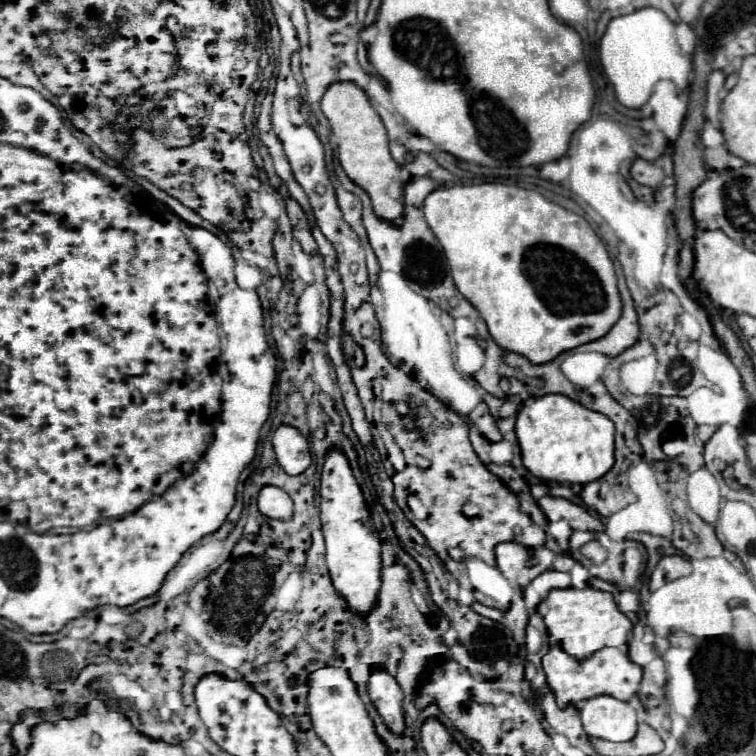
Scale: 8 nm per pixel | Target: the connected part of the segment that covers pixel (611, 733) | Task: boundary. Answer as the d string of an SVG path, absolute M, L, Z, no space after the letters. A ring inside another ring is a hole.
M599 695L587 699L581 707L583 727L593 739L629 741L637 733L637 715L627 701Z

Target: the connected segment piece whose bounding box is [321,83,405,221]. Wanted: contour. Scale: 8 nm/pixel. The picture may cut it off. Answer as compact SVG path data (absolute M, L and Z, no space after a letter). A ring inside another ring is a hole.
M333 83L333 87L329 87L329 91L325 91L323 95L321 109L331 123L333 135L339 145L339 161L349 179L369 193L377 217L385 221L397 219L403 213L405 205L405 183L401 179L399 165L389 153L387 129L379 113L371 107L367 93L361 91L361 87L357 87L355 83Z

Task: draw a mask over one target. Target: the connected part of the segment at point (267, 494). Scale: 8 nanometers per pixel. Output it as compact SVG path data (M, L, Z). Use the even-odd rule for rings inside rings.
M273 485L261 487L257 495L257 507L269 519L289 519L293 515L291 497Z

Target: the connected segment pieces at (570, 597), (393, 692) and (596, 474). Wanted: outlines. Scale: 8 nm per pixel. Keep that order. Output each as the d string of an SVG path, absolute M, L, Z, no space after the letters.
M593 587L553 589L541 605L549 635L575 659L585 659L603 647L625 645L633 623L617 609L613 595Z
M373 671L369 677L369 697L375 703L379 715L383 717L385 725L393 733L403 733L405 721L403 721L403 691L397 685L397 681L387 671Z
M543 395L523 405L517 415L515 431L523 465L543 481L585 485L603 477L615 463L613 421L565 395Z

